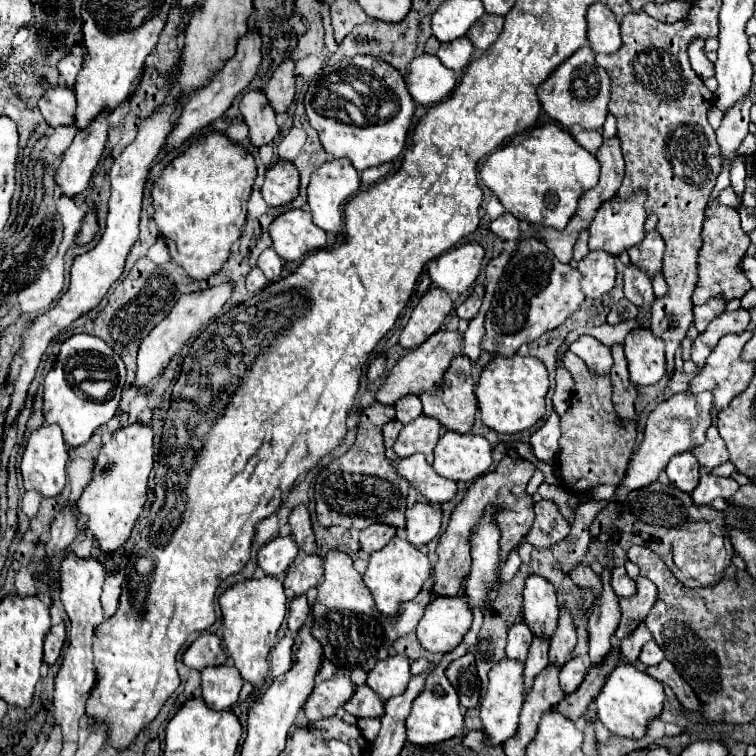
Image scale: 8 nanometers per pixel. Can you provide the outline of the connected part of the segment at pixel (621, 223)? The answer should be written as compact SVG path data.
M636 192L628 198L620 198L620 196L614 196L614 200L608 200L604 202L592 224L590 224L590 240L588 240L588 246L590 250L604 250L604 252L610 252L610 254L620 254L624 252L626 248L638 244L642 238L644 238L644 220L646 220L646 210L644 210L644 202L646 202L646 194L644 192Z

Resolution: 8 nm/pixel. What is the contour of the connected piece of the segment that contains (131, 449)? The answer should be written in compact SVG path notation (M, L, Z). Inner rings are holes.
M138 422L114 432L110 442L100 448L92 478L74 506L76 516L86 518L84 530L94 536L100 550L106 554L112 554L124 546L146 502L146 484L154 466L152 436L152 430Z

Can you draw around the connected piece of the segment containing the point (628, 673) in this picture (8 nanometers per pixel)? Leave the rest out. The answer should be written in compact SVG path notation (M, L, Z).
M618 664L606 678L600 694L596 696L598 720L616 736L642 738L648 724L662 714L664 708L664 686L650 678L646 672L638 670L634 664Z

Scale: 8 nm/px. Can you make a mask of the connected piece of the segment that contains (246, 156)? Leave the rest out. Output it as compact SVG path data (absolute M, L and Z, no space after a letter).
M208 132L194 140L180 156L172 160L172 168L164 168L158 184L152 186L154 222L160 236L170 248L172 260L186 270L190 278L202 280L216 274L230 256L230 248L240 238L240 228L246 218L246 202L256 180L256 164L252 154L240 144L230 142L222 132Z

